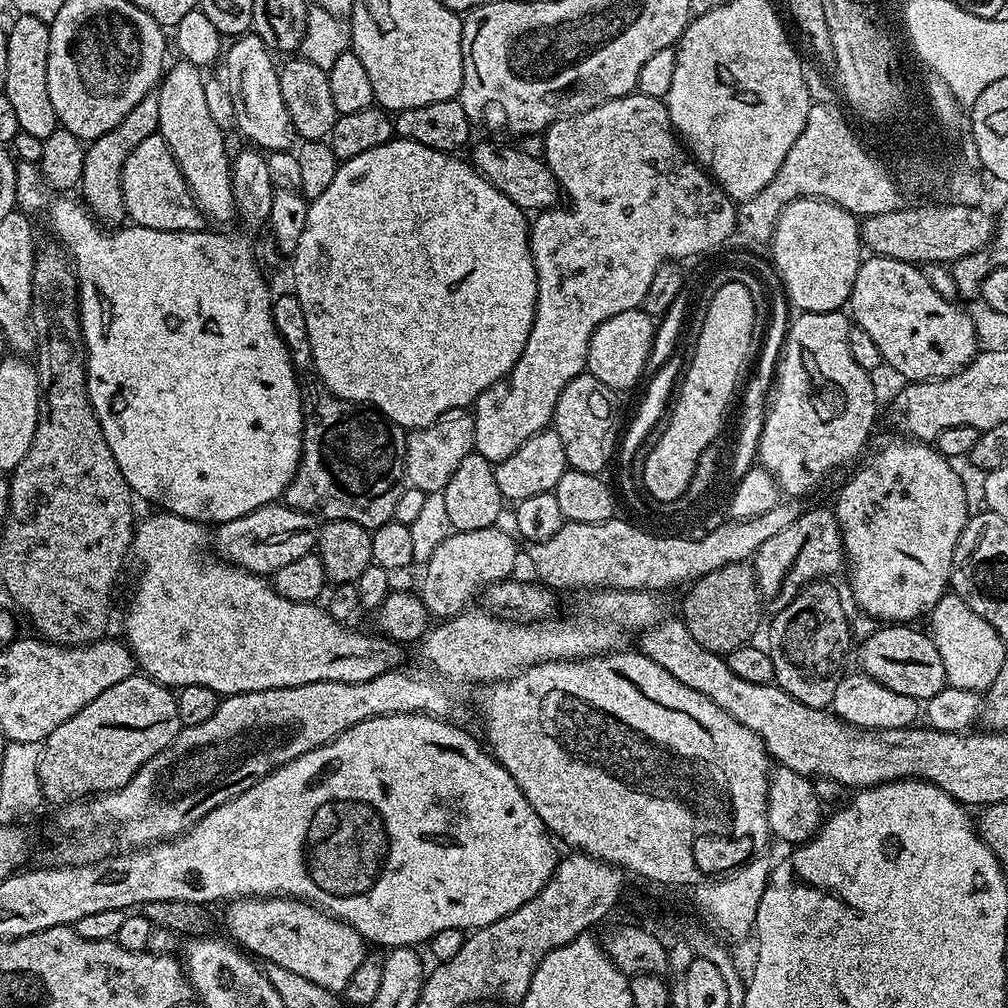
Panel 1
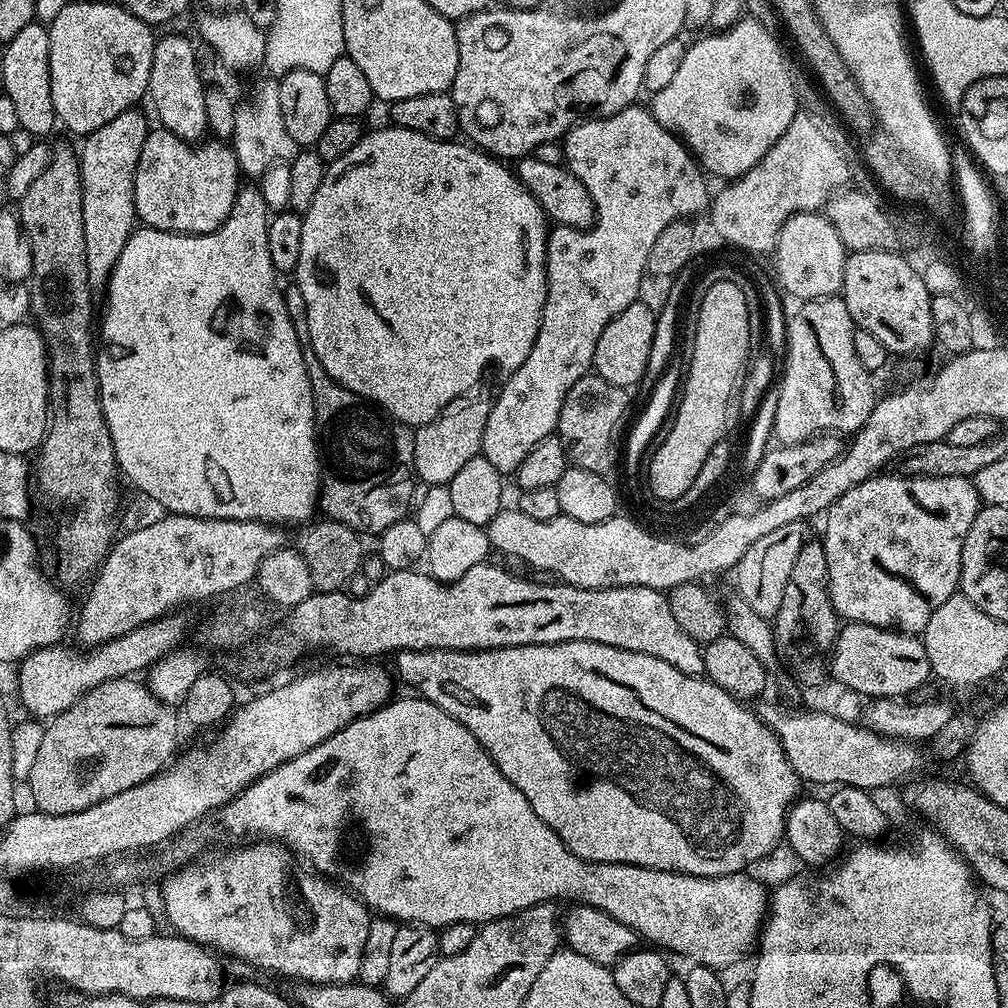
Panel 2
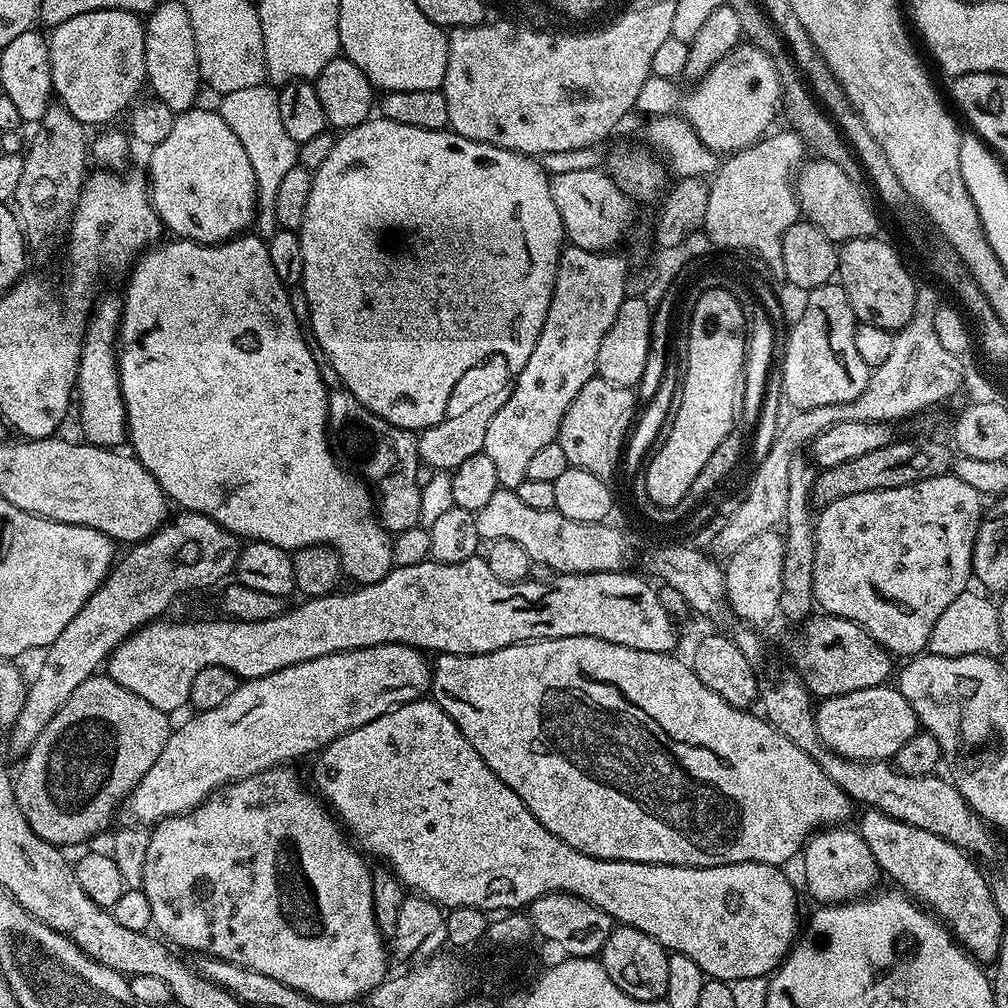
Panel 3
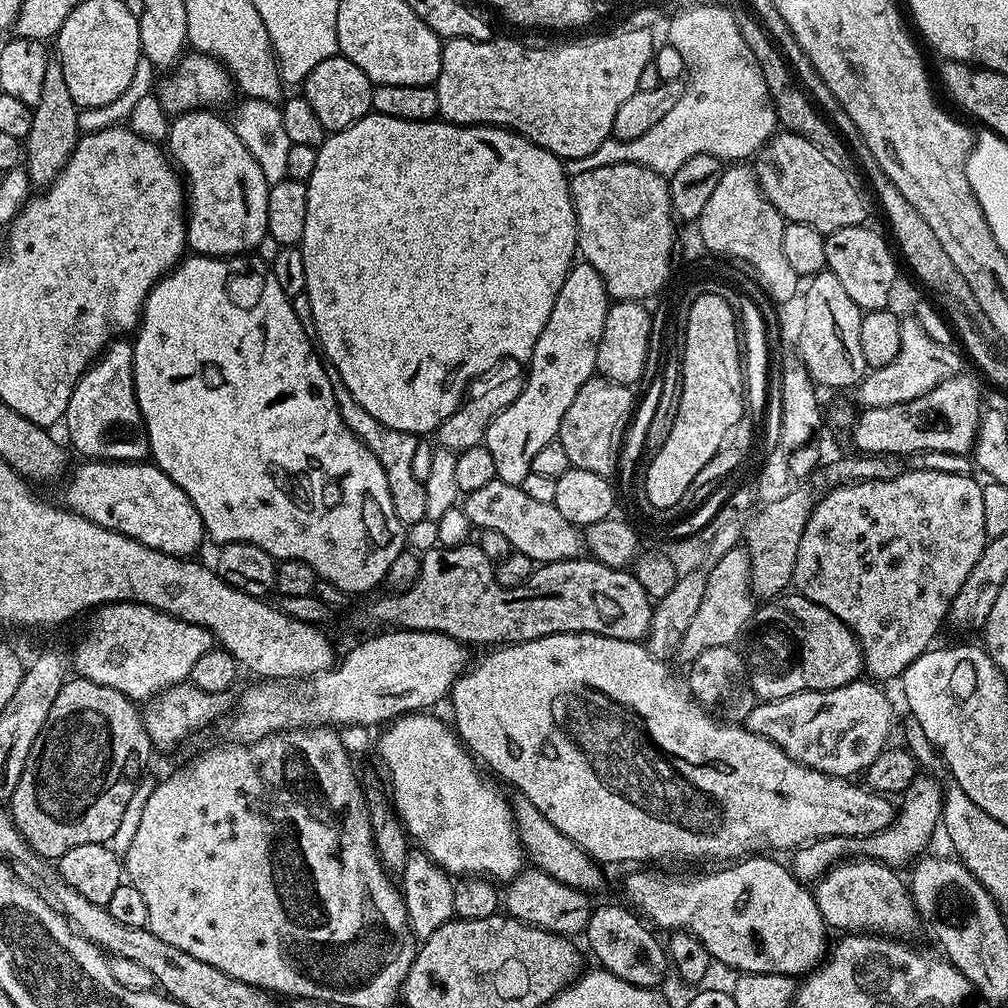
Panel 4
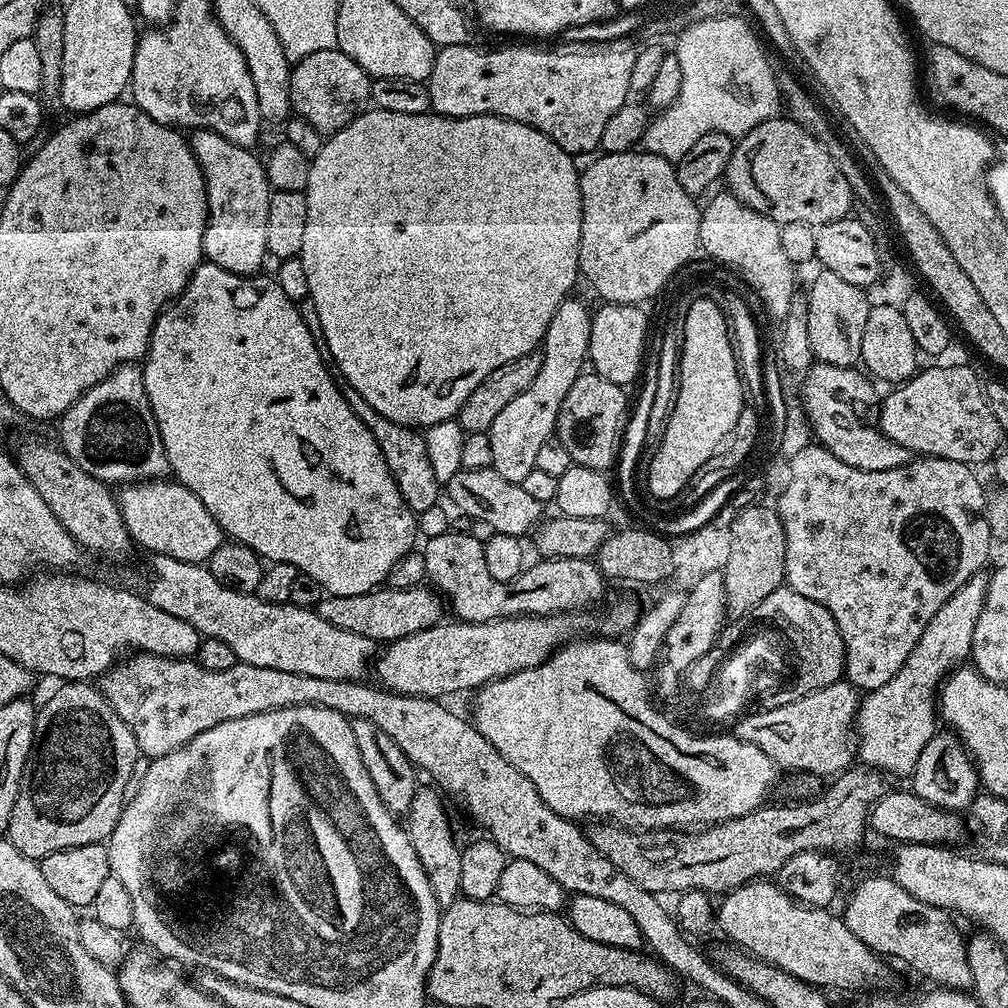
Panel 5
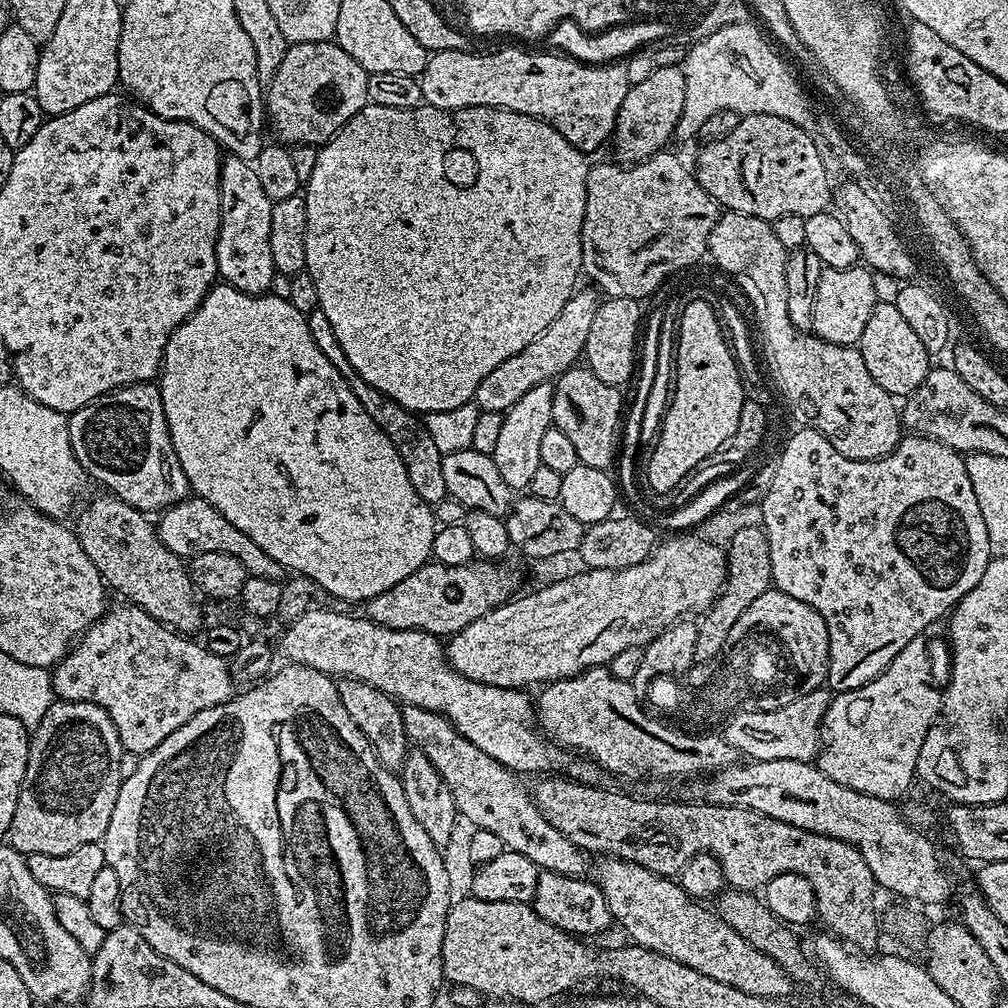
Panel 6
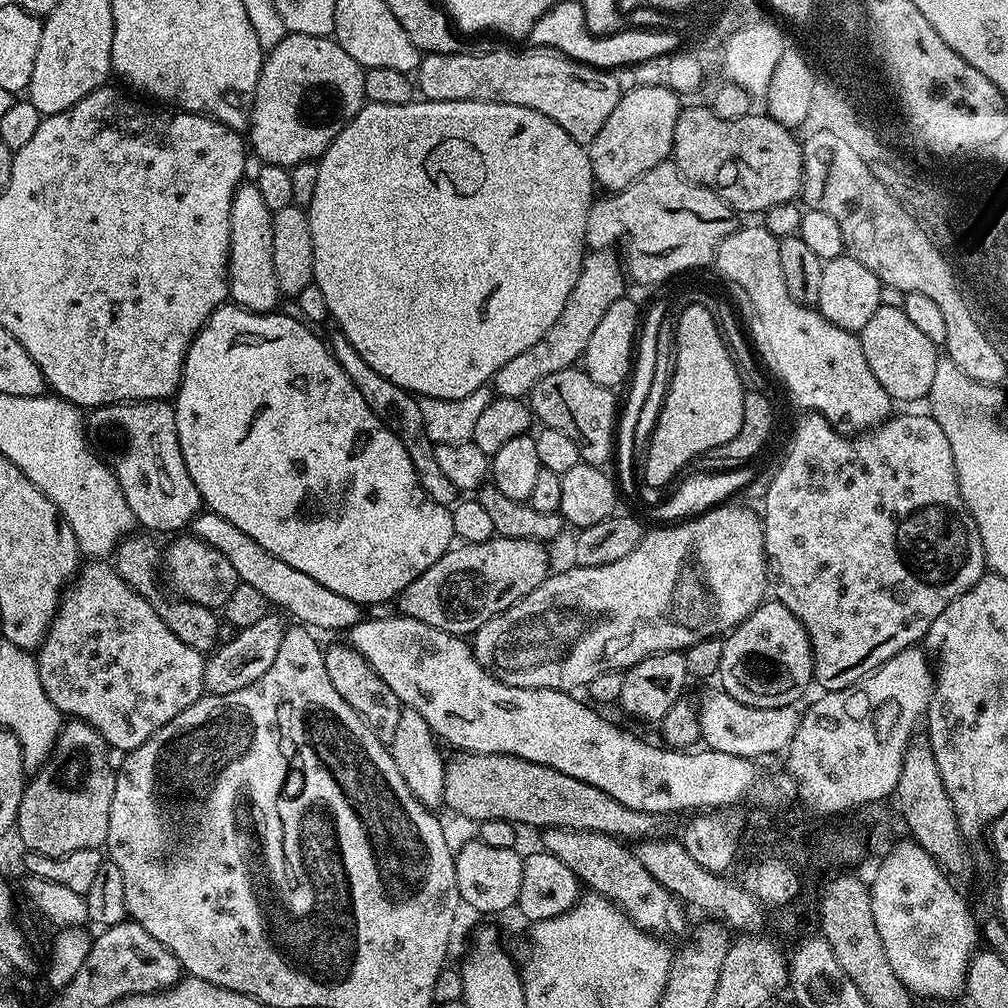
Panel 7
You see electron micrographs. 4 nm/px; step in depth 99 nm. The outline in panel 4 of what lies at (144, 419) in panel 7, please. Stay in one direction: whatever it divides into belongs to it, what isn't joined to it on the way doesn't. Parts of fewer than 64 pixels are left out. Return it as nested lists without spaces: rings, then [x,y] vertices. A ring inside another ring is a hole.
[[[114,338],[74,386],[74,394],[70,394],[62,424],[68,427],[68,436],[73,446],[84,455],[81,457],[113,460],[119,464],[149,459],[148,435],[142,410],[138,410],[133,366],[132,340]]]

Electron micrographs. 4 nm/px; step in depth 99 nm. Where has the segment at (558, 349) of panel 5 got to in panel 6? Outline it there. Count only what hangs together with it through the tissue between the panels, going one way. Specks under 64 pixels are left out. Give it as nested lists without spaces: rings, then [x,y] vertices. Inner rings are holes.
[[[551,383],[534,386],[534,390],[522,394],[522,398],[514,402],[512,409],[503,413],[502,431],[498,433],[498,442],[494,445],[491,457],[494,466],[498,466],[498,474],[506,478],[506,486],[510,486],[513,490],[527,489],[534,470],[538,470],[540,465],[542,437],[546,435],[548,428],[553,427],[552,387]]]

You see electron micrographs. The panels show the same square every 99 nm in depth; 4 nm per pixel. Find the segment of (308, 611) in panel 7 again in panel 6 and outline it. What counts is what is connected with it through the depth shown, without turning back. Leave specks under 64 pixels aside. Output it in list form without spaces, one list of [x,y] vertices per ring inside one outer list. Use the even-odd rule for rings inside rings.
[[[193,495],[159,513],[158,531],[162,542],[181,558],[191,558],[198,554],[234,554],[234,558],[246,566],[249,576],[279,582],[285,579],[286,569],[281,564],[274,562],[274,558],[270,558],[270,554],[266,554],[262,546],[255,544],[247,534],[242,534],[238,526],[233,526],[226,518],[222,518],[222,514],[201,496]]]

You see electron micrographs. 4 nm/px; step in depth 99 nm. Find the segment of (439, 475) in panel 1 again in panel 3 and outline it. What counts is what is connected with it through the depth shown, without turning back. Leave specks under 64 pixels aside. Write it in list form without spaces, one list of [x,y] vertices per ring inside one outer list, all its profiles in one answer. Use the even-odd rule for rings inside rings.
[[[487,356],[478,362],[478,366],[470,366],[470,370],[458,378],[458,386],[454,386],[442,422],[423,429],[417,435],[416,445],[421,465],[428,467],[429,464],[432,470],[451,470],[462,466],[466,458],[483,452],[486,430],[494,414],[506,406],[506,398],[510,398],[513,383],[514,373],[504,356]]]

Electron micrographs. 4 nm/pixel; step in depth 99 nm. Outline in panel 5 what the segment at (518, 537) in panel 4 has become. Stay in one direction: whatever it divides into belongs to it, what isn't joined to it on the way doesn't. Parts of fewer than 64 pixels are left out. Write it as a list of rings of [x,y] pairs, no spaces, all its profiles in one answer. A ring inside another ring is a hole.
[[[492,467],[478,470],[461,468],[446,483],[446,496],[452,499],[458,511],[468,515],[469,521],[482,519],[490,522],[494,530],[502,535],[527,537],[527,532],[531,533],[542,520],[542,505],[534,502],[534,498],[530,498],[530,494],[526,494],[520,484],[506,482],[506,478],[502,478],[502,474],[495,472]]]

